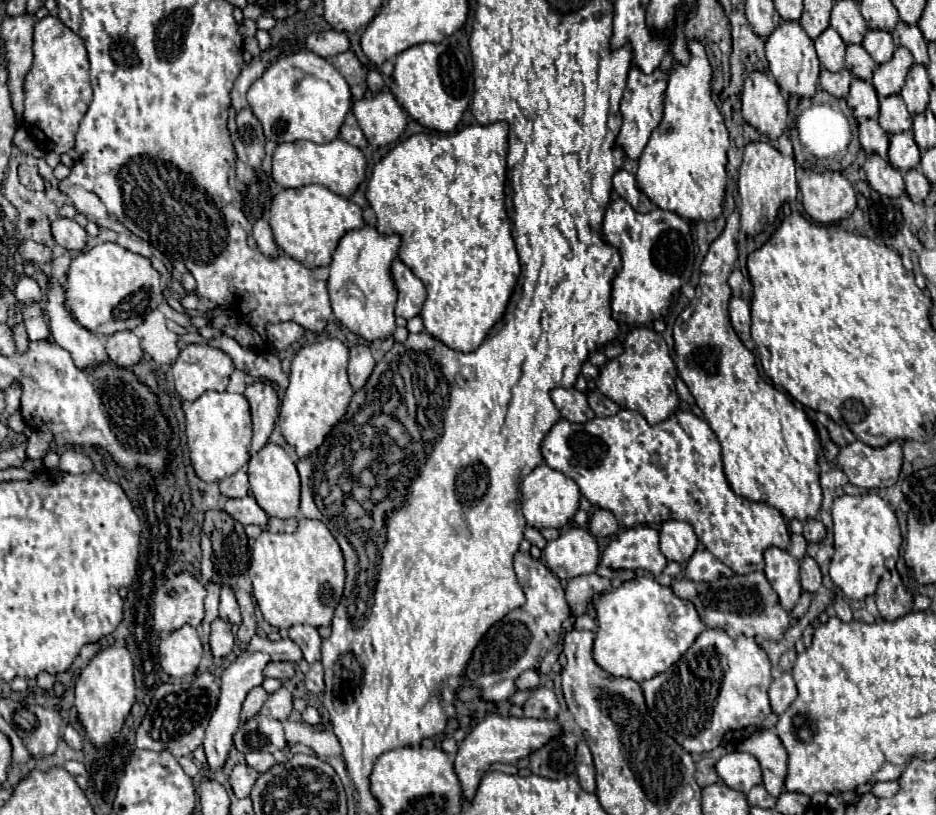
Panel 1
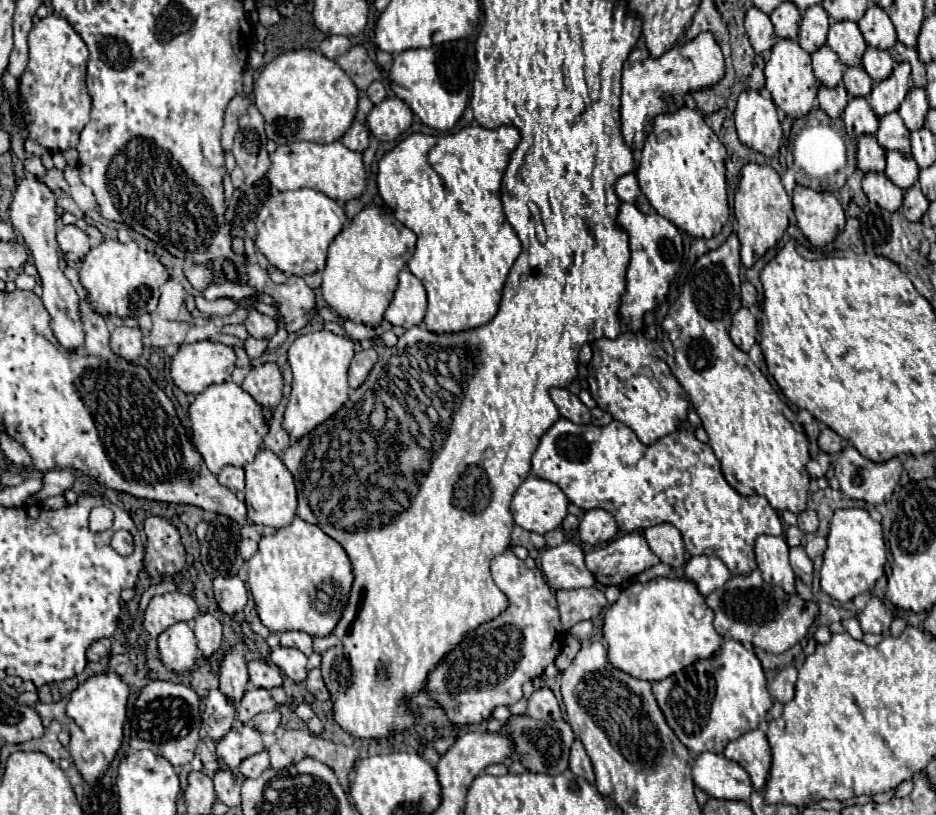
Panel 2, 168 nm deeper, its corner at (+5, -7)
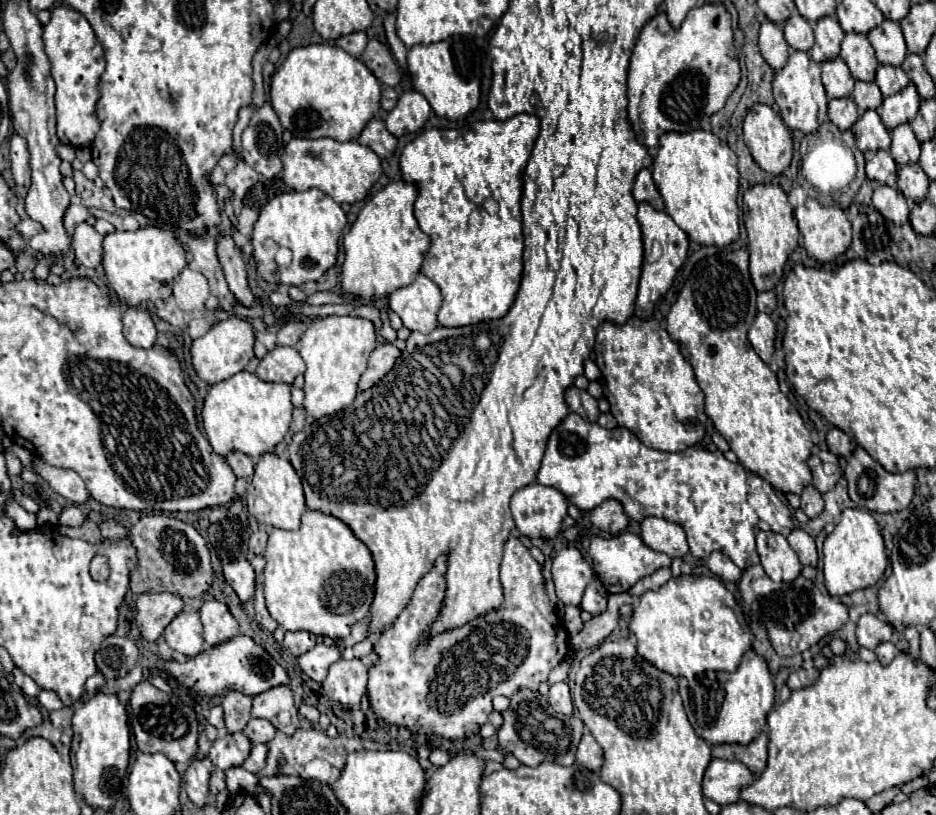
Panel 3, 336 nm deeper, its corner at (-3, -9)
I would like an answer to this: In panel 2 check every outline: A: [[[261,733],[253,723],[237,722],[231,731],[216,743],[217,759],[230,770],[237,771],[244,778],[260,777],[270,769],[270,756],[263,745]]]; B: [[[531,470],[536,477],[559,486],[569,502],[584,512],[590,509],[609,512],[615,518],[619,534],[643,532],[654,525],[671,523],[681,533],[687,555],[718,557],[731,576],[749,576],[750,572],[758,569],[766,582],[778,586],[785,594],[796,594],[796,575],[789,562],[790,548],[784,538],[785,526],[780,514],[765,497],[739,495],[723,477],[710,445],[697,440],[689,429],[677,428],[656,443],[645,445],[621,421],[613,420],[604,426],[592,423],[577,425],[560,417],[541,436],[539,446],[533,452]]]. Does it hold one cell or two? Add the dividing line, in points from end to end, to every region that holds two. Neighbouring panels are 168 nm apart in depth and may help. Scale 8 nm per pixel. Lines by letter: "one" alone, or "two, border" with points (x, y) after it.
A: two, border (265, 751), (261, 750), (248, 756), (236, 768), (237, 770)
B: two, border (783, 536), (761, 534), (754, 541), (753, 552), (758, 568)

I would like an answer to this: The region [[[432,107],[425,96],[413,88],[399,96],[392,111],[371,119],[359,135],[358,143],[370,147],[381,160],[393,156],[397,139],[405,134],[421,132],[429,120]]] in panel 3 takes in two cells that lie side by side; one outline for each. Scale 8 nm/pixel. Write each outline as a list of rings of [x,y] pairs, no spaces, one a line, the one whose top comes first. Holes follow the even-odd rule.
[[[413,88],[399,96],[399,100],[392,111],[384,113],[383,118],[387,130],[395,137],[405,134],[421,132],[429,120],[432,107],[425,96]]]
[[[383,116],[371,119],[363,132],[359,135],[358,143],[370,147],[381,160],[393,156],[397,147],[397,139],[389,130],[387,130]]]

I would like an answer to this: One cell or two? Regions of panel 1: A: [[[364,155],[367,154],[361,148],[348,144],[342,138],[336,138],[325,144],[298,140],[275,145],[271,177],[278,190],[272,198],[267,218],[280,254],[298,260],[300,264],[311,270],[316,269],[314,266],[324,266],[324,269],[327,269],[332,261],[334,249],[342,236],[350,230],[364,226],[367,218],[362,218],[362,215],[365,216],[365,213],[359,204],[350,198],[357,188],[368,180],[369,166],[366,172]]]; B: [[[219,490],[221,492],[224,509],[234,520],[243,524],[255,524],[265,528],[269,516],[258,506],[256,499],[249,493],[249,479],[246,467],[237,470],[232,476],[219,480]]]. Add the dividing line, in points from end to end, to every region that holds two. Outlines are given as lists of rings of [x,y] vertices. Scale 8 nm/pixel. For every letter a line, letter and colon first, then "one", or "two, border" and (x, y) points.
A: two, border (278, 188), (320, 183), (335, 193), (349, 198)
B: two, border (249, 494), (241, 497), (222, 498)

